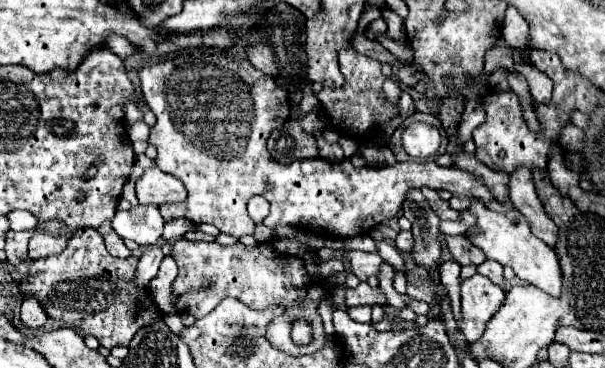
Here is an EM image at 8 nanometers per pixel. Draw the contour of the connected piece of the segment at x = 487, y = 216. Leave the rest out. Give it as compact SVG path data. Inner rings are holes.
M473 201L469 207L469 213L477 219L475 223L477 231L467 237L471 239L471 243L475 243L475 247L479 247L485 253L487 259L493 259L501 265L509 265L519 279L543 289L553 297L561 293L561 267L555 255L555 249L533 235L529 221L519 211L495 213L487 209L481 201Z

